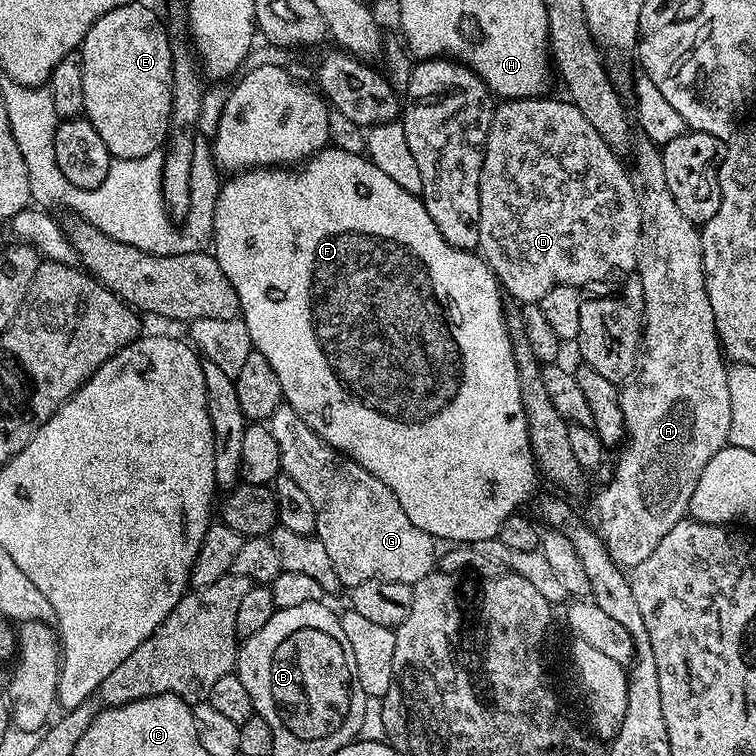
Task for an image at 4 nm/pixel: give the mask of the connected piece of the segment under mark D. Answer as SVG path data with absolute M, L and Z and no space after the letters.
M533 98L531 100L504 100L495 105L492 114L492 125L486 138L484 147L484 161L482 162L482 178L480 179L480 231L479 251L482 253L488 265L492 268L496 279L500 281L500 287L508 292L514 299L520 300L521 305L539 304L540 299L554 290L559 284L574 284L585 286L591 280L604 280L617 268L620 272L637 271L640 263L640 235L642 234L642 214L636 187L632 184L629 169L624 169L625 161L615 156L602 142L602 134L586 122L586 114L578 110L567 99L548 100L549 98Z

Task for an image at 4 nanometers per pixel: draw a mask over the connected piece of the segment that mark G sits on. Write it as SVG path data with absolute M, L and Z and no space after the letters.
M281 406L272 416L270 427L274 442L278 442L283 475L294 478L294 482L298 482L300 489L306 493L306 498L310 498L316 519L314 535L320 539L322 546L326 546L330 553L330 562L334 562L336 579L343 587L345 584L345 589L351 590L358 586L358 582L371 580L389 580L413 585L434 571L438 564L437 541L430 534L426 534L426 530L418 530L418 526L414 526L414 522L406 518L406 510L402 510L394 490L390 490L386 482L374 478L370 470L354 462L351 456L344 455L337 448L331 448L321 436L314 434L314 430L310 430L306 422L302 422L302 418L298 418L298 414L294 414L290 407Z

